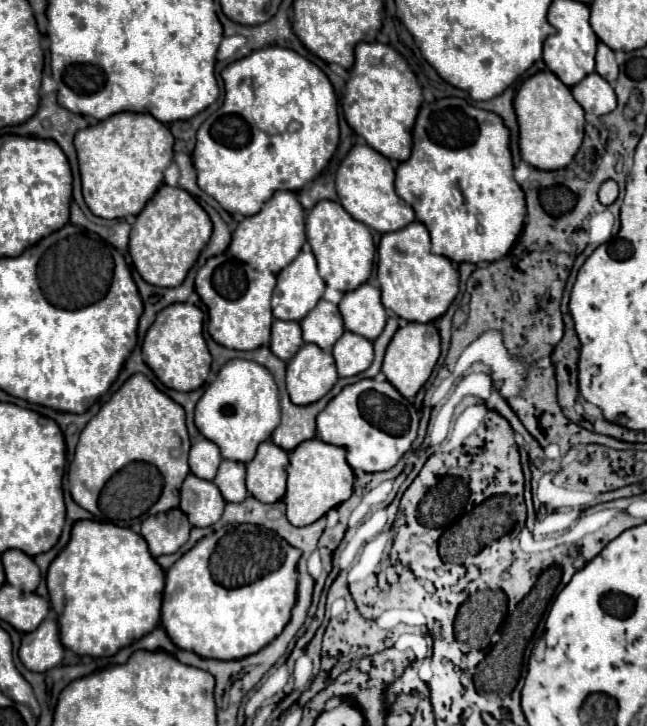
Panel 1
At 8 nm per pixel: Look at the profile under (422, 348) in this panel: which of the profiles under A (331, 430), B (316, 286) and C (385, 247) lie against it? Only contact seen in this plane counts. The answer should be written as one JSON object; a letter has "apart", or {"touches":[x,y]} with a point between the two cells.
{"A":{"touches":[398,390]},"B":"apart","C":{"touches":[418,321]}}

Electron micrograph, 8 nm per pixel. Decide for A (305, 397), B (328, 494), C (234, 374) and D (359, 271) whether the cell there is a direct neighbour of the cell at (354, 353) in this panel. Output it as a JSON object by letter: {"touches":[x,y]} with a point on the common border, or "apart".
{"A":{"touches":[335,364]},"B":"apart","C":"apart","D":"apart"}

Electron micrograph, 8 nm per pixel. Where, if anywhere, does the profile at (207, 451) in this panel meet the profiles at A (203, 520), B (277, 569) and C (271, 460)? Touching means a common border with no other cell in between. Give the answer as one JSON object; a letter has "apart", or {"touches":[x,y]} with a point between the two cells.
{"A":{"touches":[200,477]},"B":"apart","C":"apart"}

